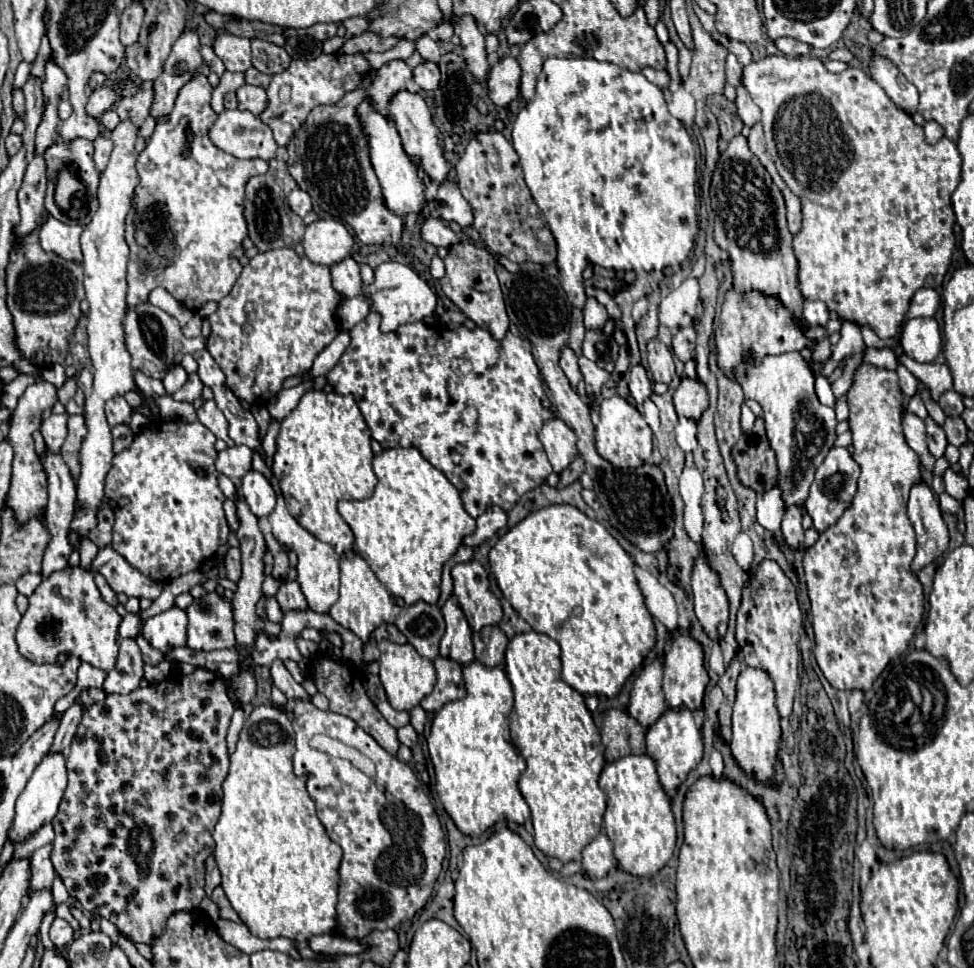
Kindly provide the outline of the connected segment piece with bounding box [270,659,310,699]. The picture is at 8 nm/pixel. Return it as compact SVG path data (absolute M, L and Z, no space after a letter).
M276 659L270 667L270 673L274 677L274 685L286 695L286 697L294 697L294 695L302 695L302 699L310 699L308 693L302 689L302 685L298 685L292 675L288 673L288 669L284 667L282 659Z

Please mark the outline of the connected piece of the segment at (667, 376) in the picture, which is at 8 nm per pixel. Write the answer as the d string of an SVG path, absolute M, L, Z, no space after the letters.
M652 339L648 343L648 365L652 371L652 377L656 383L670 383L674 375L674 357L672 351L660 343L658 339Z

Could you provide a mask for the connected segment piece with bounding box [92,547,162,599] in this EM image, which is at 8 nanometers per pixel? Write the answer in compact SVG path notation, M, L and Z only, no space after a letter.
M104 547L98 551L92 561L92 569L104 575L106 583L114 587L114 593L134 595L138 599L156 599L162 593L162 585L158 581L152 581L140 571L134 571L134 567L130 567L128 561L112 547Z

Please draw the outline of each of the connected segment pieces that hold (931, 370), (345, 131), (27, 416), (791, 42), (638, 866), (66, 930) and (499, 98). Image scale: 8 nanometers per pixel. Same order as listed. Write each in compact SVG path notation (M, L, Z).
M900 353L898 361L902 365L906 365L906 369L916 375L918 381L926 383L928 389L932 391L932 397L938 401L938 397L942 395L942 391L948 391L952 387L952 373L946 365L938 365L938 363L930 363L930 365L922 365L922 363L914 363L914 359L910 359L908 355Z
M390 61L384 67L378 69L374 83L370 83L364 89L354 89L350 93L344 95L344 99L336 105L320 105L314 111L310 111L306 123L302 125L300 131L294 133L294 139L288 145L288 171L290 175L296 179L298 187L304 189L306 193L310 193L310 197L314 199L314 203L318 207L322 207L326 213L330 213L332 217L348 223L358 239L366 245L396 245L402 237L402 227L404 227L404 217L392 213L386 205L384 205L384 195L382 195L382 187L376 179L376 173L372 169L370 163L370 147L368 147L368 135L362 131L356 107L362 101L370 101L370 105L384 115L386 119L390 119L390 101L398 91L410 89L412 85L412 71L404 61Z
M36 381L34 385L30 385L24 395L18 399L18 407L12 413L12 421L10 421L10 433L8 439L14 447L14 463L12 463L12 483L10 483L10 491L6 495L6 505L14 509L14 515L18 515L18 519L30 519L30 515L34 515L34 511L38 511L38 507L44 507L48 501L46 495L46 473L42 471L40 459L34 451L34 441L32 441L32 433L40 427L40 417L46 409L50 409L58 397L56 397L58 387L48 383L48 381Z
M780 37L774 41L776 47L784 53L784 55L790 55L790 57L802 57L802 55L808 55L810 53L810 45L808 43L802 43L802 41L796 41L792 37Z
M624 755L606 763L600 777L600 789L608 797L604 829L614 845L618 867L632 875L656 875L674 853L676 823L670 809L670 797L658 779L654 759L648 755Z
M54 917L52 927L50 927L50 939L52 939L52 943L54 943L58 949L64 949L68 943L72 943L72 939L74 939L74 929L72 929L64 919Z
M514 57L500 59L488 75L490 99L496 107L508 107L520 93L520 65Z

